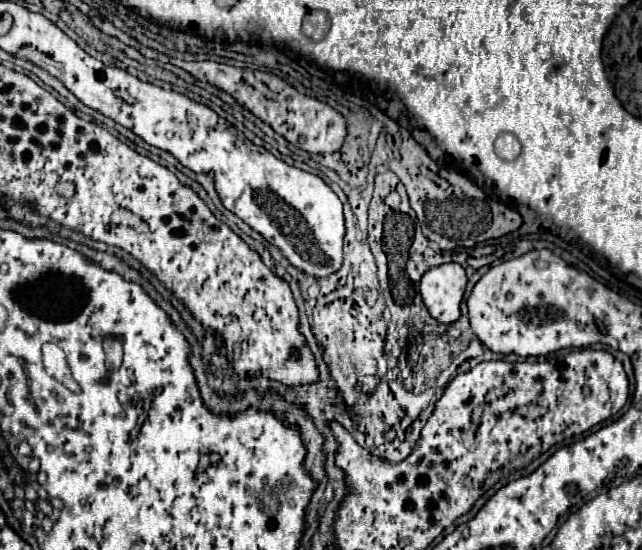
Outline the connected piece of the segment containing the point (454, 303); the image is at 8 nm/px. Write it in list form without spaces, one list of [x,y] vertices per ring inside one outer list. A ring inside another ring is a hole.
[[[440,264],[420,280],[420,294],[430,316],[442,324],[452,324],[460,318],[460,302],[466,290],[466,272],[460,264]]]

